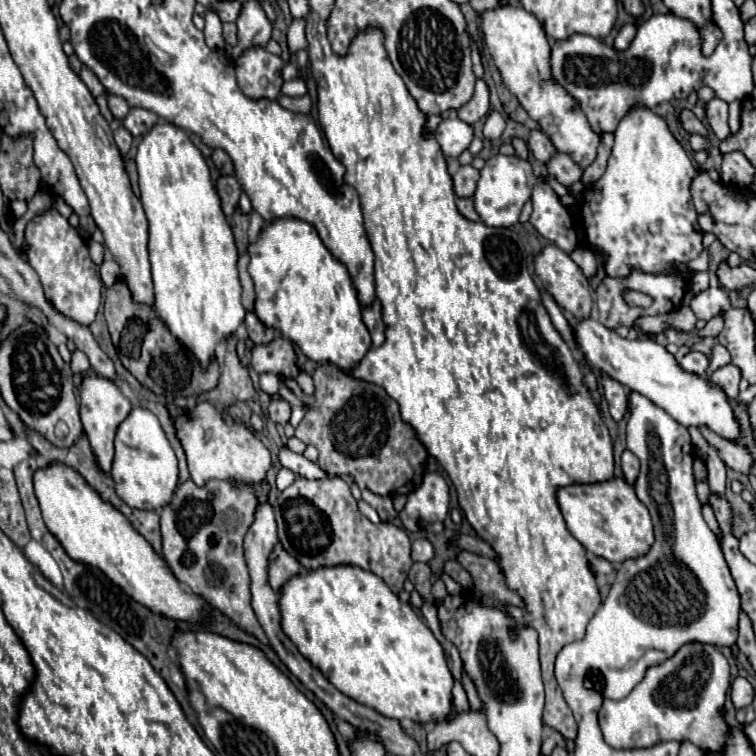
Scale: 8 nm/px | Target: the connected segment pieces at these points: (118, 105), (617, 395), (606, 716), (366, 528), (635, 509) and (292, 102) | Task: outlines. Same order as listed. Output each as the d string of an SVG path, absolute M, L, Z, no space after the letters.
M114 94L108 96L108 108L110 108L110 112L114 114L114 118L118 118L118 120L124 120L124 116L126 116L128 110L130 110L128 102L126 102L124 98L120 98L120 96L114 96Z
M602 374L602 386L604 386L604 398L608 402L608 408L610 408L612 418L616 422L622 420L624 414L626 414L626 410L628 410L626 388L618 380L612 380L610 376L604 376L604 374Z
M684 644L674 656L648 668L644 680L618 702L604 702L600 728L604 742L616 750L650 748L666 740L690 740L708 752L722 752L728 724L722 718L726 690L730 688L730 668L718 646Z
M334 476L323 480L308 480L299 477L292 485L281 492L278 504L280 514L286 516L276 516L278 524L278 538L282 548L292 554L304 570L316 570L316 568L326 568L326 566L336 566L336 564L352 564L358 568L364 568L376 576L380 576L388 588L398 594L404 588L404 580L408 578L408 570L412 566L410 560L410 540L404 528L398 528L394 524L372 524L356 506L356 498L350 494L350 486L340 478Z
M610 478L596 484L570 484L556 492L560 512L572 536L586 552L606 558L608 562L624 562L648 552L654 542L652 520L648 508L640 504L634 488L624 478Z
M280 96L278 98L278 104L284 106L286 110L292 110L292 112L300 112L300 114L308 114L310 112L310 96L300 96L300 98L290 98L290 96Z

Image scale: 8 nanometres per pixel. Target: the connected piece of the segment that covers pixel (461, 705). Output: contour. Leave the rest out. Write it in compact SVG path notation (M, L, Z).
M454 684L454 706L456 706L456 712L468 712L468 700L466 700L466 692L462 688L462 684Z

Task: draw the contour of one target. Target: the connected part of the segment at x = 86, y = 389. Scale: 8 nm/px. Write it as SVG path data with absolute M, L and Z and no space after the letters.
M86 374L80 384L80 418L86 432L86 438L90 440L90 446L94 454L98 456L100 468L104 472L110 472L112 458L114 458L114 434L118 424L130 414L132 404L130 400L120 392L118 384L114 380L102 378L98 374Z

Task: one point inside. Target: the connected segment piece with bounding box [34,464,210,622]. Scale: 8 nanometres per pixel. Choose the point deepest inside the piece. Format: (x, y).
(92, 531)

